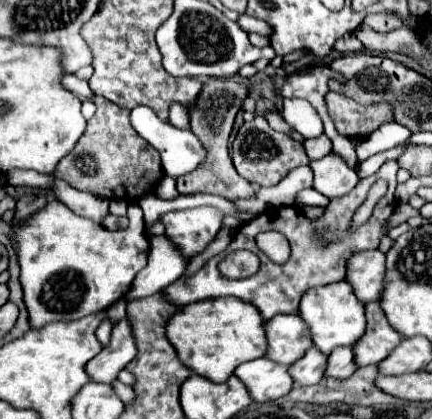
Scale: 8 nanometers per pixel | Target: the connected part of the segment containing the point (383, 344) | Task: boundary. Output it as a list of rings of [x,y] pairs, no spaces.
[[[371,303],[365,307],[367,327],[363,337],[353,345],[353,355],[357,365],[377,365],[399,345],[403,337],[387,325],[387,319],[383,317],[383,311],[377,303]]]

